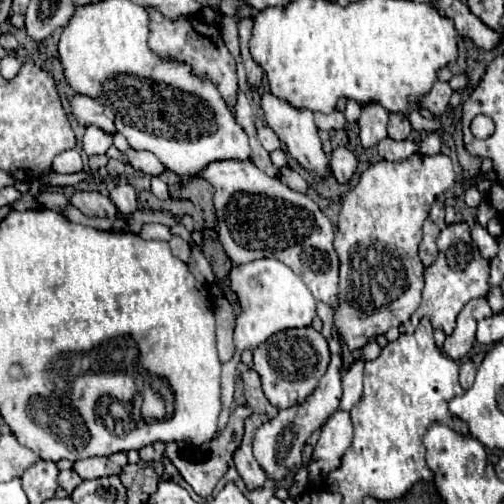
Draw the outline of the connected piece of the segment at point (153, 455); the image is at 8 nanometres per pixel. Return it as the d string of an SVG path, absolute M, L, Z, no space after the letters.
M161 441L143 447L143 449L139 451L141 461L145 461L145 463L155 463L155 461L159 461L159 459L163 457L163 447L165 447L165 445L163 445Z

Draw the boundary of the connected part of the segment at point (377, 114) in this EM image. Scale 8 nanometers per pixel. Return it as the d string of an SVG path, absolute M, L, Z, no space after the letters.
M371 103L363 107L359 119L359 137L363 149L375 147L381 139L387 137L387 121L389 121L389 113L381 105Z

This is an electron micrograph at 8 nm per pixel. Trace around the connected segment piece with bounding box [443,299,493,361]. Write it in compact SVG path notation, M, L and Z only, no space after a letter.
M473 299L463 307L463 311L457 317L455 331L445 339L445 345L443 345L443 351L455 361L465 357L467 351L475 343L475 329L477 329L475 311L489 311L489 315L493 315L489 309L489 303L485 299Z

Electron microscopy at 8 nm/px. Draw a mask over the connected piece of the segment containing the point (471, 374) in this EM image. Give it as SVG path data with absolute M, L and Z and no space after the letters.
M463 361L463 367L461 367L461 375L459 375L459 383L461 383L461 387L463 389L469 389L471 385L473 385L473 381L475 381L475 365L473 365L473 361Z

